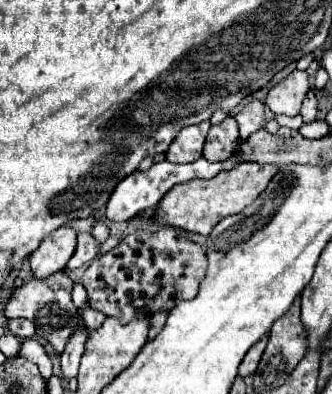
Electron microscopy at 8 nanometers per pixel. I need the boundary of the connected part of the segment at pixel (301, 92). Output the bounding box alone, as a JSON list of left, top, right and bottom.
[265,69,309,117]

